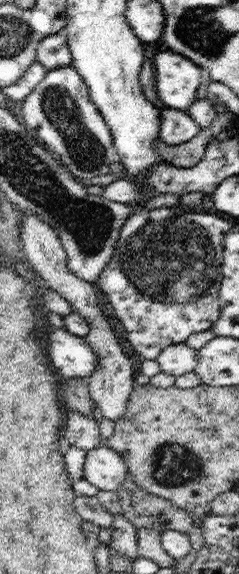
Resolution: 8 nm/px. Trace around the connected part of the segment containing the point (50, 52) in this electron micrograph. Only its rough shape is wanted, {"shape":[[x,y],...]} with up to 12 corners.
{"shape":[[64,32],[41,40],[36,62],[47,71],[72,64]]}

